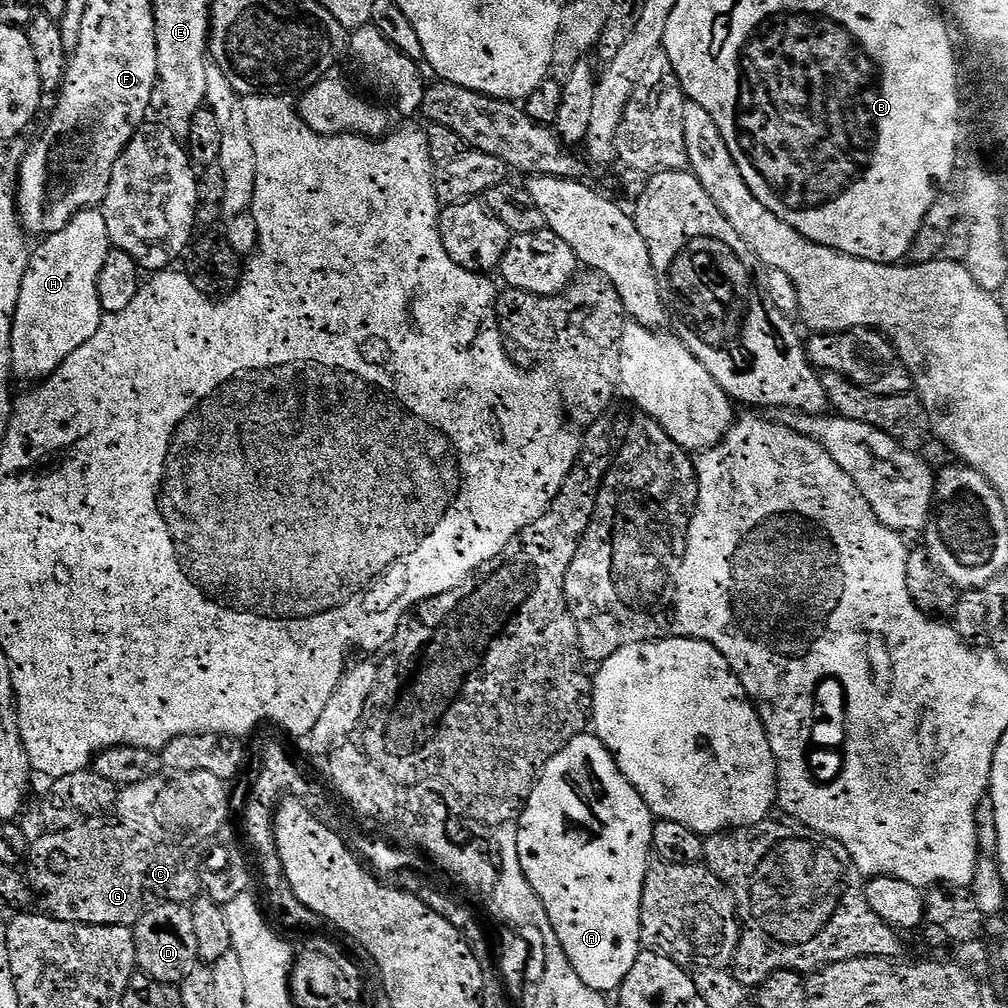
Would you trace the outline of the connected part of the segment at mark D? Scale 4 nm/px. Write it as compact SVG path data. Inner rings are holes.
M161 902L149 908L146 915L136 921L134 931L139 967L151 979L179 986L198 966L201 955L198 934L194 934L194 918L191 907Z

